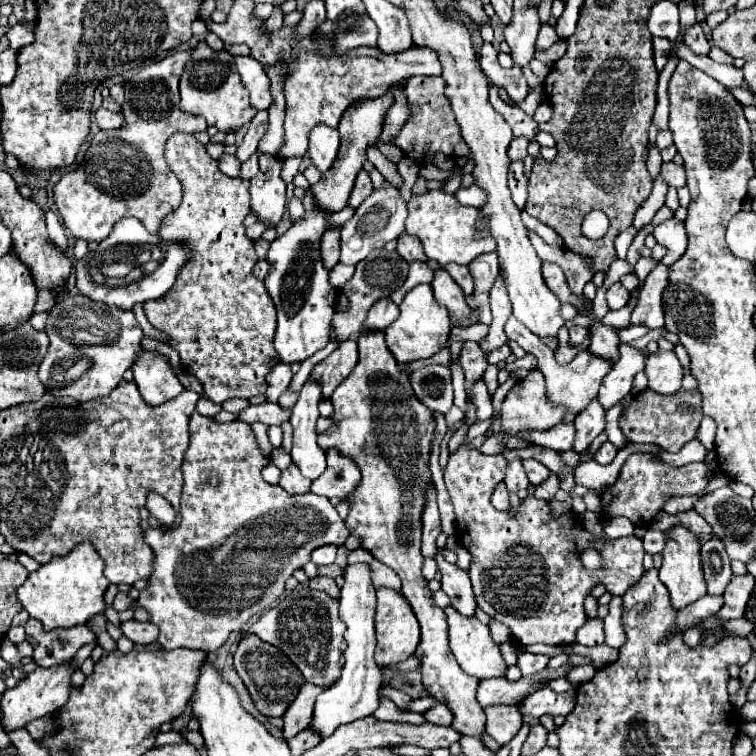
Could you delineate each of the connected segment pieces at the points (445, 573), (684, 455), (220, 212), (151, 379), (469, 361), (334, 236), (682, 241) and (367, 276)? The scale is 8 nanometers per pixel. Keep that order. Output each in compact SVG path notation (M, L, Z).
M437 555L435 561L441 573L441 589L449 595L451 605L463 615L473 615L477 603L475 603L475 595L473 595L467 571L459 569L457 565L447 563L443 555Z
M697 439L686 443L677 453L661 453L659 457L673 467L681 467L693 462L702 462L707 455L707 449Z
M185 133L169 137L165 145L165 161L183 185L183 201L171 215L163 219L159 237L165 241L189 245L191 257L185 263L185 269L177 273L173 289L169 289L165 297L145 303L145 315L155 329L163 331L169 337L169 345L179 353L185 371L201 381L205 395L213 403L221 405L225 399L231 397L249 399L253 395L263 395L267 389L265 377L279 363L277 351L273 349L273 333L277 317L265 285L253 275L257 255L253 249L253 241L245 237L245 227L241 225L245 215L249 215L251 211L249 181L247 179L233 181L231 177L225 177L225 173L217 169L217 161L207 155L205 147L193 135Z
M145 351L133 363L133 375L137 389L147 405L157 407L165 401L181 395L185 387L179 383L175 373L171 371L167 359L157 351Z
M475 341L463 343L459 353L459 363L465 371L465 389L469 389L477 379L481 379L487 369L487 359Z
M339 227L327 229L321 239L321 257L323 257L323 265L327 269L331 269L333 265L339 263L339 241L341 241Z
M677 217L663 221L661 225L655 227L653 231L655 239L659 245L667 247L667 255L661 259L663 265L671 267L687 249L687 235L685 235L685 225Z
M385 249L373 251L367 259L363 259L361 263L357 263L355 275L343 287L343 293L345 293L349 305L347 305L345 311L335 313L333 315L333 321L331 321L331 327L335 331L335 339L337 341L345 341L345 339L355 337L361 331L361 327L365 323L365 317L367 317L367 311L371 309L371 305L377 299L391 295L397 287L401 287L405 283L407 269L409 269L409 263L403 257L397 257L397 251L387 253Z

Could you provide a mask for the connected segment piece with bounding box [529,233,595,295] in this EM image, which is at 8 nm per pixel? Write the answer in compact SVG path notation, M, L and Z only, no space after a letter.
M529 233L529 239L537 251L537 255L541 257L541 261L553 261L557 263L567 277L567 283L571 287L571 291L575 295L583 293L583 285L587 281L593 279L593 269L589 269L589 257L579 259L577 253L569 253L567 249L555 249L551 245L547 245L541 237L537 237L535 233Z

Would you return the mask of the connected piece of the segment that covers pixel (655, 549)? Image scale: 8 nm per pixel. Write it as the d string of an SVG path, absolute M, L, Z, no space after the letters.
M647 529L645 537L643 537L643 547L647 553L655 555L655 553L661 553L661 549L665 547L665 541L667 541L667 531Z

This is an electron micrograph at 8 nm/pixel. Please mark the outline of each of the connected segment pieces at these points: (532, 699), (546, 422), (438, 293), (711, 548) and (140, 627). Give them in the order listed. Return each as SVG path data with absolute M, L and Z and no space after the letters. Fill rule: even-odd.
M547 687L537 689L535 693L531 693L529 697L525 697L525 701L521 701L521 705L517 705L517 709L525 715L525 717L535 717L539 719L541 715L569 715L575 707L575 691L565 691L565 693L555 693Z
M533 369L523 381L517 381L515 387L507 393L505 401L503 401L503 409L501 409L501 431L497 437L489 437L483 445L481 445L481 453L487 453L487 455L499 455L503 453L507 447L503 445L503 435L511 435L511 437L517 437L521 439L527 447L531 447L533 443L525 437L533 431L545 431L545 429L551 429L553 425L559 425L563 423L565 419L565 407L563 405L553 405L549 399L547 399L547 389L545 389L545 377L539 369Z
M439 267L435 271L433 283L431 283L433 295L437 297L437 301L451 313L451 323L461 325L467 323L471 319L471 307L465 303L463 291L457 287L457 283Z
M711 537L701 547L701 561L703 561L703 573L707 581L707 593L719 595L729 585L733 573L729 555L725 553L723 543L717 537Z
M129 619L129 621L121 623L121 631L123 631L123 635L125 635L127 639L131 639L133 643L143 643L143 645L157 641L157 635L159 635L157 625L153 625L151 621L141 623L141 621L137 621L137 619Z

